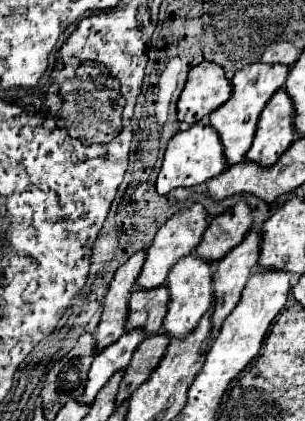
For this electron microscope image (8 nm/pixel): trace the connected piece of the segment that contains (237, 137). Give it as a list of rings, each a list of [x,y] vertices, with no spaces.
[[[266,63],[246,65],[244,69],[236,71],[236,75],[232,79],[232,99],[226,101],[222,107],[218,107],[216,111],[210,113],[210,125],[220,135],[220,141],[222,141],[222,147],[224,147],[224,157],[226,157],[226,165],[228,167],[244,161],[244,155],[250,149],[252,139],[254,139],[254,133],[256,133],[258,115],[264,109],[264,105],[270,101],[270,97],[278,89],[282,89],[282,85],[286,81],[286,75],[288,75],[288,67],[266,65]]]

